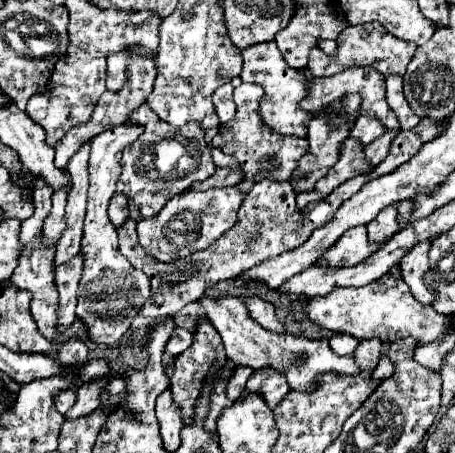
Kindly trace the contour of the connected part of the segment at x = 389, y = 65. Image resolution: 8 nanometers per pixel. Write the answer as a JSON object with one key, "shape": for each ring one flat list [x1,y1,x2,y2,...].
{"shape":[[361,24,361,26,347,26,345,32,341,32,341,36,337,38,337,56,331,58,327,54,323,54,319,48,311,50,309,56,309,70,313,76,331,76,337,74,345,68,351,66,371,66,375,70,379,70,381,74,389,76,389,74,405,74,409,60,415,54,415,44,409,44,405,40,399,40,397,36,389,34,381,24]]}

